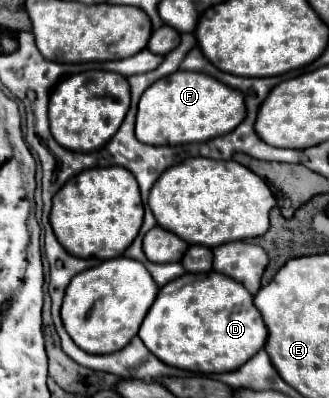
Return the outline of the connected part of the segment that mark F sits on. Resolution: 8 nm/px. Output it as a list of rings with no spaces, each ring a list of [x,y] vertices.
[[[175,71],[145,89],[139,101],[135,135],[147,145],[185,145],[233,131],[245,119],[243,95],[197,71]]]

